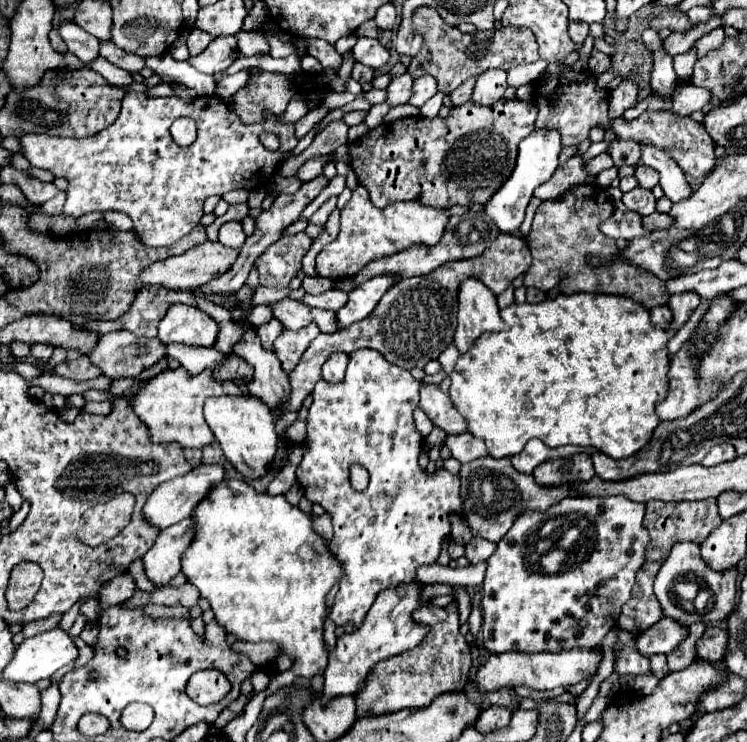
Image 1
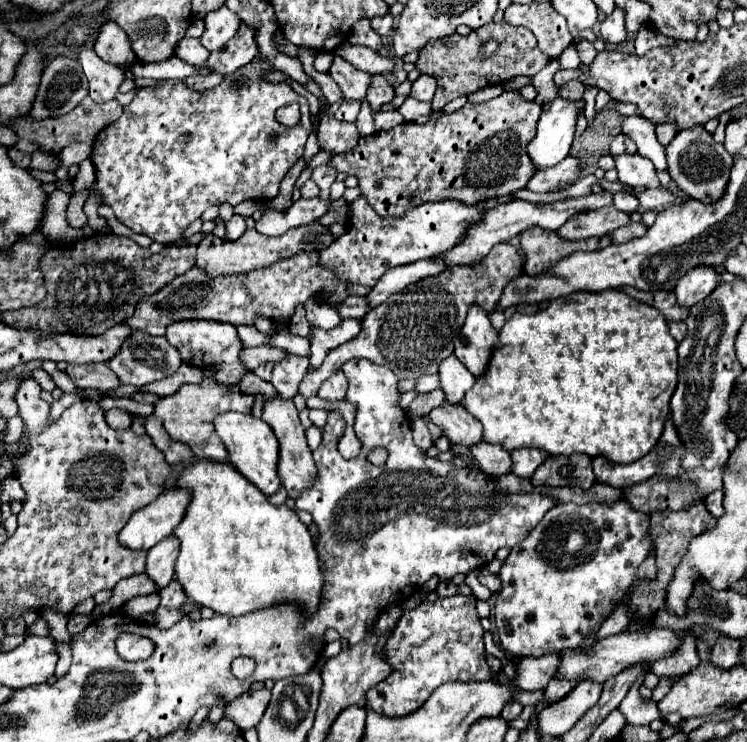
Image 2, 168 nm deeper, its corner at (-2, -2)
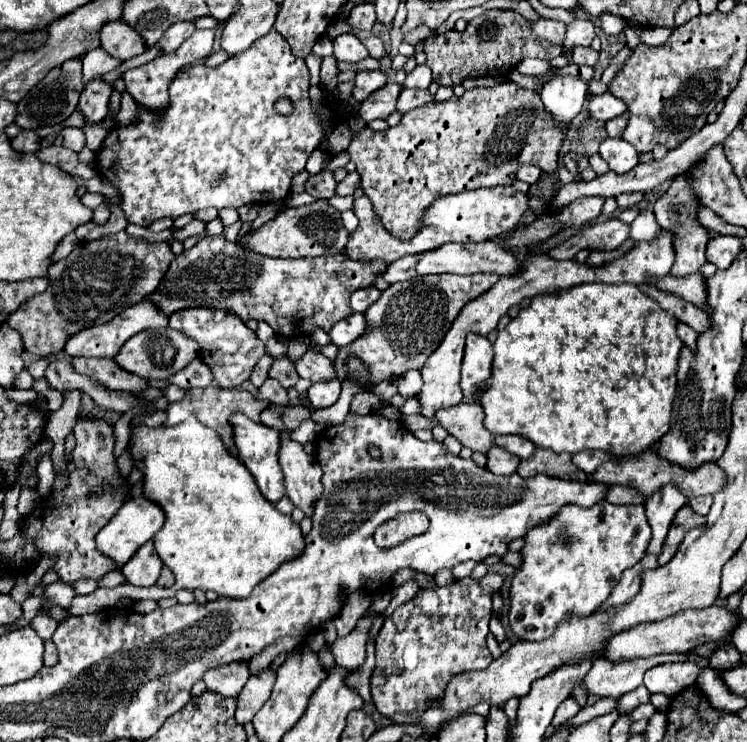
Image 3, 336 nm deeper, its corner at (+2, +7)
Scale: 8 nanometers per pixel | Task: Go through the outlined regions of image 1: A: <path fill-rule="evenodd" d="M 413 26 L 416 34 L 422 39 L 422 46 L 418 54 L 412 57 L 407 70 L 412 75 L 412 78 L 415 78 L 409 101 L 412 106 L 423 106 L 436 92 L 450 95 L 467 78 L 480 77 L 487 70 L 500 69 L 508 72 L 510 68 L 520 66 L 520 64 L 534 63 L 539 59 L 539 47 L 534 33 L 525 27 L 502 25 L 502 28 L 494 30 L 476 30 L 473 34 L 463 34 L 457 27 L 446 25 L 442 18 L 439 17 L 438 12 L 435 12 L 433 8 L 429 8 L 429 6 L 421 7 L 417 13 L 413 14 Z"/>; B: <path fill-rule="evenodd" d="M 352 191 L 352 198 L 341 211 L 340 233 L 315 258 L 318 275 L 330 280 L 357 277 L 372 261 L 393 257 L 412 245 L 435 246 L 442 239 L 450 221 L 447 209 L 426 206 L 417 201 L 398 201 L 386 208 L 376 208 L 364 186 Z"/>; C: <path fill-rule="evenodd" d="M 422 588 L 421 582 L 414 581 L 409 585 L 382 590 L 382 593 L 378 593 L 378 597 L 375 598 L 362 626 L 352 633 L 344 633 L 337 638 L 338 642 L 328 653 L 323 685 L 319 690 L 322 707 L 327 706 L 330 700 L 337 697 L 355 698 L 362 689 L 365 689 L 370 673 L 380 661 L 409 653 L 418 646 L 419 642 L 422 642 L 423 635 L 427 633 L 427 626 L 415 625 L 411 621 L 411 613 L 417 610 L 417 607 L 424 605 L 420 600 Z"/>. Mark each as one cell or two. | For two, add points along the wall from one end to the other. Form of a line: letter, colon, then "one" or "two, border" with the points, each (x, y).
A: two, border (415, 79), (419, 75), (429, 74), (434, 79), (438, 91)
B: one
C: one

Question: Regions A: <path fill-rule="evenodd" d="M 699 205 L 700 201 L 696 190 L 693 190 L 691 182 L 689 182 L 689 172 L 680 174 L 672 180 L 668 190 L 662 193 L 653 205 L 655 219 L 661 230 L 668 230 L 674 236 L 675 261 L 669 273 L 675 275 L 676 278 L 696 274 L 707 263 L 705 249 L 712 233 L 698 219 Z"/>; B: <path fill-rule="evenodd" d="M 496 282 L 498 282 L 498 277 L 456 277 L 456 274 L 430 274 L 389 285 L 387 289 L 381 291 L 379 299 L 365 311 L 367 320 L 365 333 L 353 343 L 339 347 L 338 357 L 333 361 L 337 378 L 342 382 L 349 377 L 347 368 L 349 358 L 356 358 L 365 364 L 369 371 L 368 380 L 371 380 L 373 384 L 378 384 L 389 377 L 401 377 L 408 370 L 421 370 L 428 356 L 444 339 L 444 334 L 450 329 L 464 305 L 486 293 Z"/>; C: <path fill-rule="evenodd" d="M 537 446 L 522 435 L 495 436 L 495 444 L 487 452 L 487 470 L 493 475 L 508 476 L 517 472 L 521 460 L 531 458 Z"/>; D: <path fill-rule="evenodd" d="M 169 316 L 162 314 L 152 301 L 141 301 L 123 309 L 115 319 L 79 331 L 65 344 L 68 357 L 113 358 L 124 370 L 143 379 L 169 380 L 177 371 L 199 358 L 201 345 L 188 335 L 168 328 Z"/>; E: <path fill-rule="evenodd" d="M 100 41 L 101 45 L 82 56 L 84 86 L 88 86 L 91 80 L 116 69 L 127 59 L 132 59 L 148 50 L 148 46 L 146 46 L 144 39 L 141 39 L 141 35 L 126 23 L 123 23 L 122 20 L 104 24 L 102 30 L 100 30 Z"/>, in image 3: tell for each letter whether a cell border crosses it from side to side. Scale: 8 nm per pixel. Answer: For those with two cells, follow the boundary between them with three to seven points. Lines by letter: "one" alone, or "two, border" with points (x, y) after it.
A: one
B: one
C: two, border (495, 444), (512, 452), (521, 459)
D: two, border (167, 326), (136, 332), (113, 358)
E: two, border (99, 47), (103, 48), (113, 57), (123, 61)

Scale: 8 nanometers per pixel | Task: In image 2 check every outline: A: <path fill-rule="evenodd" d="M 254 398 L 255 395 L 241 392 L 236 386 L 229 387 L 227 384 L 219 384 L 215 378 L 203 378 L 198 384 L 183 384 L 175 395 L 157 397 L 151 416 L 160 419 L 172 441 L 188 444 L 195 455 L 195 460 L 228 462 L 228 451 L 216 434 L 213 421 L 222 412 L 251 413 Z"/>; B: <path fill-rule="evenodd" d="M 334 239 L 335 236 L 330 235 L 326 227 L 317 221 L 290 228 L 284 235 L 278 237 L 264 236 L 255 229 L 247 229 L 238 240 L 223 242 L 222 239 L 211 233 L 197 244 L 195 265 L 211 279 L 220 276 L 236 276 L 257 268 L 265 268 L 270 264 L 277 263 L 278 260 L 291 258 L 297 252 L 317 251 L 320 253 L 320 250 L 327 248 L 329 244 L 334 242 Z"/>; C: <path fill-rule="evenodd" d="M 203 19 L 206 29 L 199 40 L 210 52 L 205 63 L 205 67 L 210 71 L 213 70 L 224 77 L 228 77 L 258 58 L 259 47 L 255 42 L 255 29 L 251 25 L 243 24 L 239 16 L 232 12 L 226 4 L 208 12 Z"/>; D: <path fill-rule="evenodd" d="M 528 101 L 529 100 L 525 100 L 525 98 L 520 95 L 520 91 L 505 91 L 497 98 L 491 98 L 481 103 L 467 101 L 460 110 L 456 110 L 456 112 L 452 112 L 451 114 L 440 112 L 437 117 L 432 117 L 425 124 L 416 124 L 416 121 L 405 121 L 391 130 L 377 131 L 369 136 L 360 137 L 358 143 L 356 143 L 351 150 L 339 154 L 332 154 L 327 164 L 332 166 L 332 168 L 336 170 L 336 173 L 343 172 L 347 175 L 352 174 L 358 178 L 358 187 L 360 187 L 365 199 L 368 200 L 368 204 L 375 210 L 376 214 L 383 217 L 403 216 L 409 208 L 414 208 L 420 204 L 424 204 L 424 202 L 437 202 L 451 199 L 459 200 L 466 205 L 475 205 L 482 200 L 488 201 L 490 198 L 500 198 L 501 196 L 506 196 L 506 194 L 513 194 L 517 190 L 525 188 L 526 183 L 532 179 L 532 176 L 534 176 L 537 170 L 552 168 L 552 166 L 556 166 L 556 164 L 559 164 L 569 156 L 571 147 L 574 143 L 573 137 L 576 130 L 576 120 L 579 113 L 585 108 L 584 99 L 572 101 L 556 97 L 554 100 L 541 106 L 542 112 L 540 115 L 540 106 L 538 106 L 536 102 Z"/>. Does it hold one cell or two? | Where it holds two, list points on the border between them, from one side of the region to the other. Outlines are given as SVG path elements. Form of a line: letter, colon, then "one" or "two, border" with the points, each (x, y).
A: one
B: one
C: two, border (242, 22), (236, 33), (223, 46), (210, 52)
D: two, border (541, 115), (536, 122), (535, 133), (526, 145), (527, 155), (536, 171)

